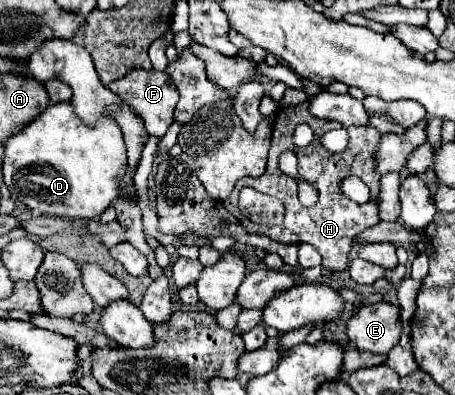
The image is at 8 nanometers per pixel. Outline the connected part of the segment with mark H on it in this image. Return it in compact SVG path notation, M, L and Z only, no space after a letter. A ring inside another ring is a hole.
M300 103L300 105L294 105L294 107L280 107L278 113L276 113L276 119L274 119L274 133L272 133L272 147L270 147L270 157L268 157L268 167L266 167L266 173L260 175L260 177L244 177L236 183L232 195L224 201L224 205L232 205L232 203L238 203L238 195L240 195L240 189L242 187L254 187L262 193L268 193L268 195L276 195L278 199L284 201L286 205L286 217L284 217L284 223L280 227L248 227L244 225L248 231L252 233L260 233L260 235L268 235L280 243L310 243L316 247L316 251L322 255L322 265L330 271L344 271L348 267L348 257L350 257L350 249L352 249L352 243L354 239L364 233L366 229L374 227L376 223L380 223L380 217L378 217L378 207L374 201L370 203L356 203L352 199L348 199L342 191L340 191L340 183L346 175L354 175L354 177L360 177L372 197L378 195L378 185L380 185L380 173L378 173L378 165L376 165L376 147L378 147L378 139L382 137L382 133L376 129L376 127L348 127L348 147L342 151L342 153L330 153L322 147L320 139L326 131L330 129L340 129L342 125L340 123L334 123L334 121L328 121L328 119L318 119L314 115L310 115L308 111L308 103ZM300 123L308 123L312 129L314 129L314 141L300 149L294 145L292 141L292 135L294 135L294 129L296 125ZM284 151L292 151L296 153L298 157L298 175L306 181L310 181L312 185L318 187L320 191L320 201L314 205L314 207L302 207L300 201L298 201L298 183L296 179L284 175L278 167L278 159Z

